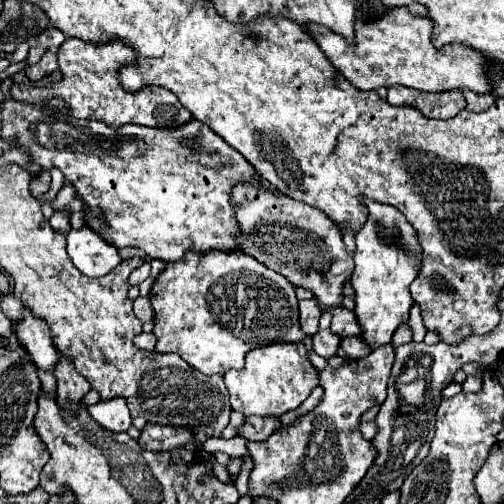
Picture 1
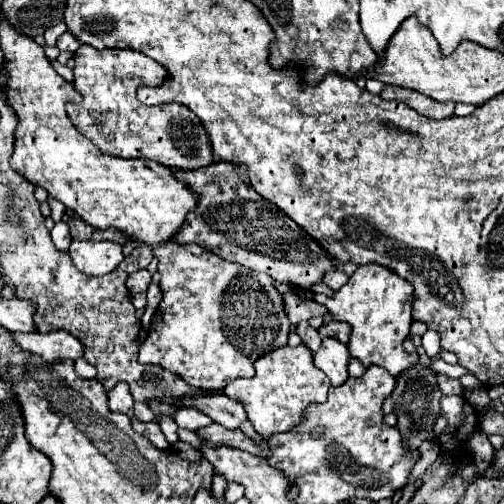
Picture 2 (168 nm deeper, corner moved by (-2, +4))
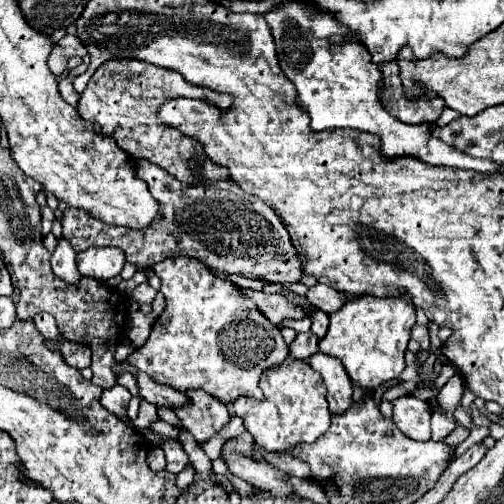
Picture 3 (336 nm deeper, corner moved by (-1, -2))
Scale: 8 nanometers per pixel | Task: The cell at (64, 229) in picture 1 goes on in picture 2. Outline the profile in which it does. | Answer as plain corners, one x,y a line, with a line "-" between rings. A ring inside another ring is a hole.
57,222
51,230
51,238
53,238
53,244
57,246
57,250
67,250
69,244
71,244
71,234
69,234
69,226
67,222

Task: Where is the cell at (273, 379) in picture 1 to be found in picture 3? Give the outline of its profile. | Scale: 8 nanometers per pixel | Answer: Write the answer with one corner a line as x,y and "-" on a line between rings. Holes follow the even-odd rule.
286,360
284,364
266,370
260,378
264,392
262,400
238,398
232,408
244,420
244,428
254,436
256,444
268,452
288,452
296,444
314,442
330,428
330,410
326,402
326,386
322,376
302,360

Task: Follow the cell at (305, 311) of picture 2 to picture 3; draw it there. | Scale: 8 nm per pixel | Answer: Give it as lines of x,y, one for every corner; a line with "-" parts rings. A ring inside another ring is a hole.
240,290
240,292
242,296
254,300
254,304
258,304
258,310
272,324
280,324
284,318
292,318
292,320
304,318
304,310
300,306
290,304
282,294
264,294
260,290

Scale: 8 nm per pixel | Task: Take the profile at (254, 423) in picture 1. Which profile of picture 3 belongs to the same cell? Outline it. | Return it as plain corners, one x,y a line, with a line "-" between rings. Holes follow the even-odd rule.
134,370
132,376
136,378
138,384
138,392
144,400
156,404
156,406
164,406
164,408
174,408
174,406
182,406
186,402
186,396
174,388
170,388
168,384
160,384
156,382
152,376
148,376
146,372

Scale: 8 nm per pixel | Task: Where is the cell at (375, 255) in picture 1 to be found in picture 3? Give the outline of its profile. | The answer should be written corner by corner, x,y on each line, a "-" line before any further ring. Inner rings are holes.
358,296
348,300
338,312
330,314
326,336
318,342
320,350
334,356
346,368
354,386
374,392
388,380
394,380
404,370
404,354
410,342
410,330
416,324
416,312
408,296
376,298

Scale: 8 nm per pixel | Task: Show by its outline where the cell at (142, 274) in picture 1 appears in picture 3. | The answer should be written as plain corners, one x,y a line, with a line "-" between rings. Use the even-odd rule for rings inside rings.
144,282
144,284
136,286
130,296
132,296
138,304
152,304
152,300
154,300
154,296
156,296
156,290
154,290
148,282

